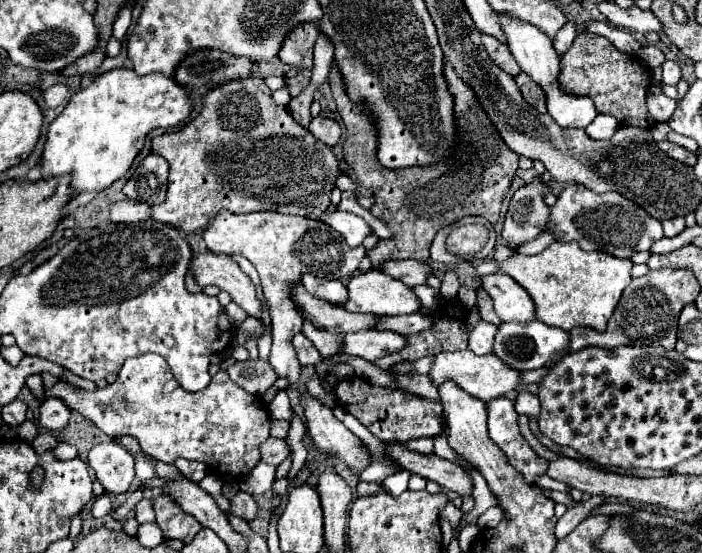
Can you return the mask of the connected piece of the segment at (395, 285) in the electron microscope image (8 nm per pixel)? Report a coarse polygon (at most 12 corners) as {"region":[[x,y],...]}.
{"region":[[383,271],[349,281],[353,313],[417,313],[415,291]]}

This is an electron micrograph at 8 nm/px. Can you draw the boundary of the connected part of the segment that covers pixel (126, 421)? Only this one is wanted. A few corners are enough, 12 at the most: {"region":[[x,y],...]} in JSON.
{"region":[[153,353],[63,399],[159,461],[261,463],[263,399],[219,371],[189,393]]}

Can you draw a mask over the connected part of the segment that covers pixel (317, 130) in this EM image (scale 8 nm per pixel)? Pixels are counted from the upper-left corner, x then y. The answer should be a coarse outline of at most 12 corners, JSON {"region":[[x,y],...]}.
{"region":[[315,117],[309,131],[325,145],[337,145],[339,123]]}

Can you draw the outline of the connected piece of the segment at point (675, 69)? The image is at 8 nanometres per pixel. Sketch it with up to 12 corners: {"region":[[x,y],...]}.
{"region":[[665,61],[663,69],[663,83],[677,85],[681,79],[679,65],[673,61]]}

